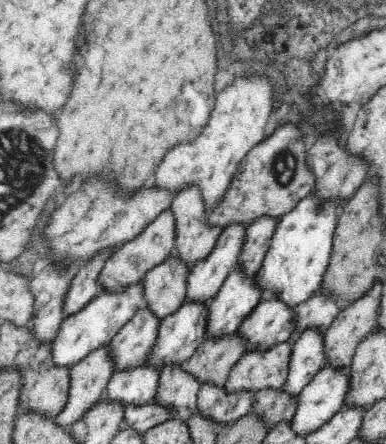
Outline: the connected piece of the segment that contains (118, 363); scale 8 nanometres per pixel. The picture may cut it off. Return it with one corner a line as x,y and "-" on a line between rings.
140,308
138,314
114,336
110,344
112,374
120,370
134,370
146,362
158,334
160,322
150,316
152,310

